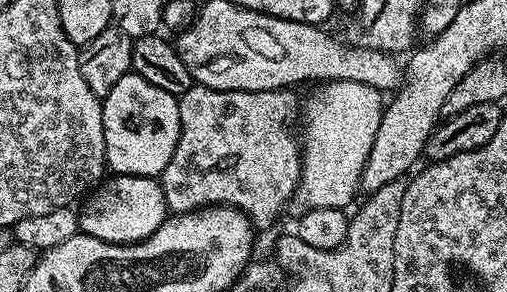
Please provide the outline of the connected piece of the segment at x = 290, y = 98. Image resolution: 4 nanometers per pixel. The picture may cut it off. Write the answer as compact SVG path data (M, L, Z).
M193 84L184 94L178 95L179 99L179 139L177 148L165 164L161 175L161 183L164 190L164 198L167 201L168 211L172 215L190 214L198 212L209 206L231 206L235 210L240 210L251 219L252 227L271 226L279 218L279 213L286 208L295 197L295 189L299 186L299 177L303 167L303 151L300 139L297 137L295 117L301 114L301 98L295 95L294 89L266 90L265 92L245 92L244 90L214 90L208 86Z

